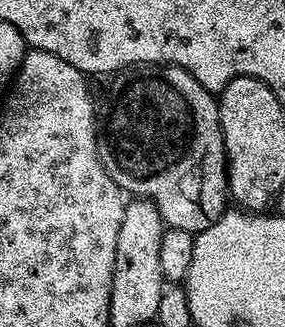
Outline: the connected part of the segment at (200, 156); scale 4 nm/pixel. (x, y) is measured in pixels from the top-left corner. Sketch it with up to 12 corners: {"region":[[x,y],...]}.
{"region":[[189,71],[110,78],[97,155],[164,226],[228,212],[219,103]]}

